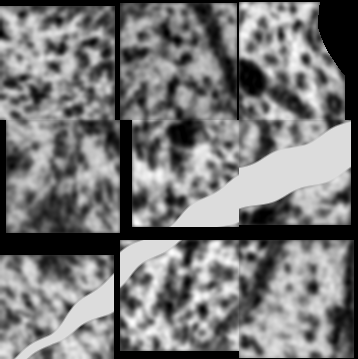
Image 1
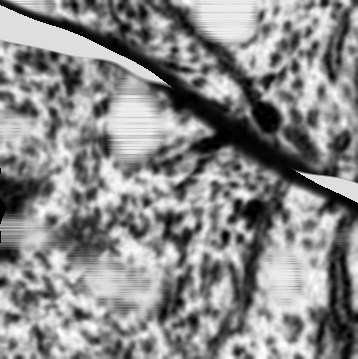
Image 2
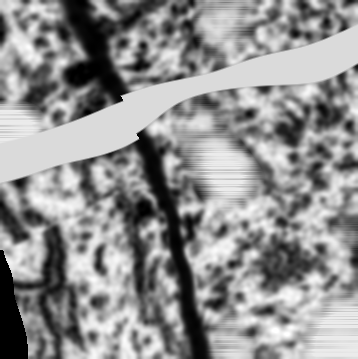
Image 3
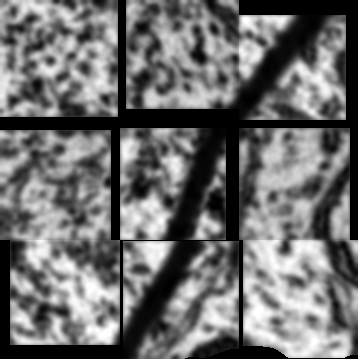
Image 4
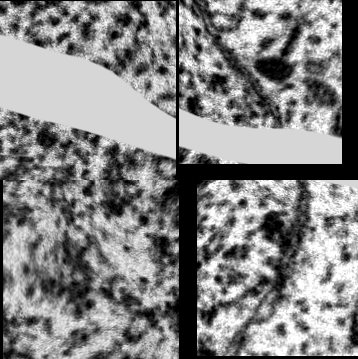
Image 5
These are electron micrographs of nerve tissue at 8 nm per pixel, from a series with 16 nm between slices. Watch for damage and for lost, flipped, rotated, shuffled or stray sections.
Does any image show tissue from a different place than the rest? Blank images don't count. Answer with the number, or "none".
none

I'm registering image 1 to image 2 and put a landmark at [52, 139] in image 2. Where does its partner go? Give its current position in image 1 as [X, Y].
[23, 123]

